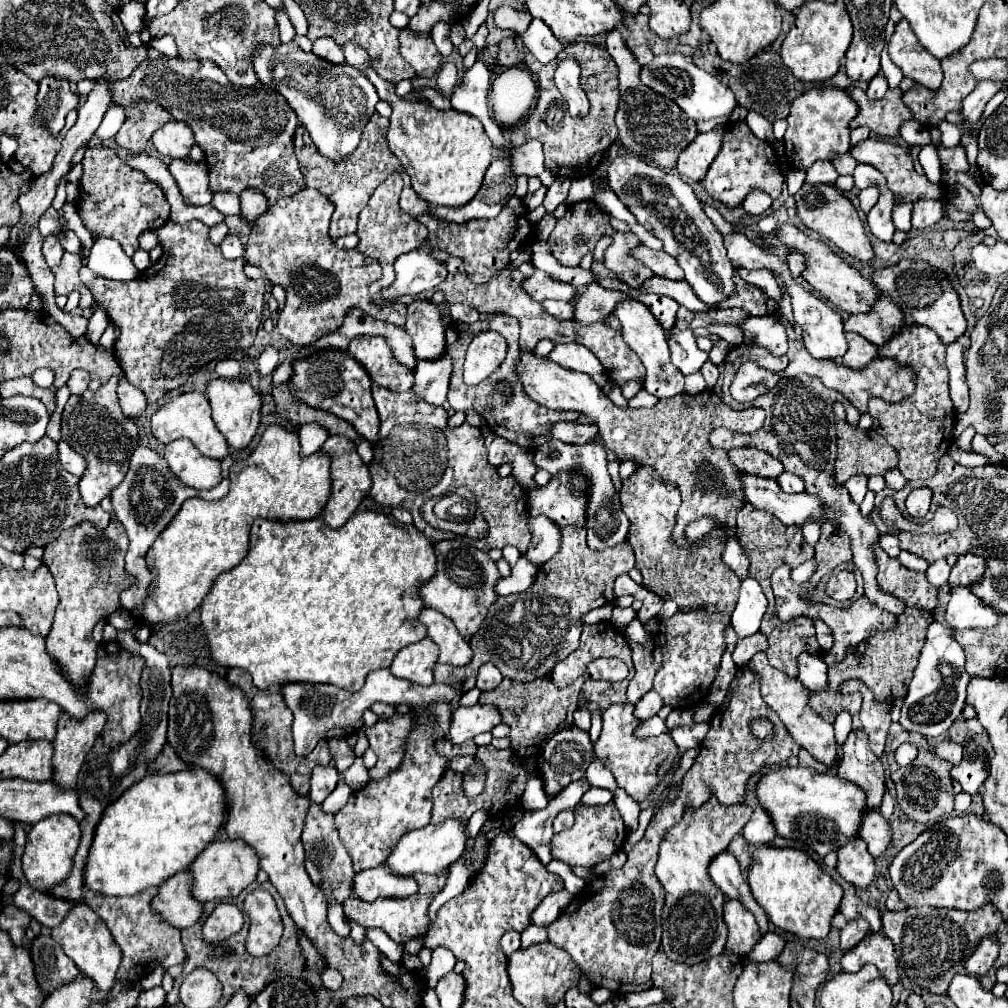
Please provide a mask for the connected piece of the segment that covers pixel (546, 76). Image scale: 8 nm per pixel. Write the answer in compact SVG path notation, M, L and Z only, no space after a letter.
M507 37L507 39L503 39L503 41L499 43L497 61L499 61L499 65L503 65L503 67L525 63L527 69L537 77L537 99L535 99L535 105L533 105L529 117L527 117L521 125L515 125L513 129L509 129L509 131L511 131L511 143L517 147L517 145L521 145L521 143L525 143L525 141L529 141L529 139L533 139L533 137L539 139L539 141L543 143L545 167L547 167L549 171L553 171L557 177L577 179L577 177L587 177L587 175L591 175L591 173L601 165L607 147L617 139L617 127L615 127L615 123L613 123L613 117L615 117L617 103L619 103L619 89L617 89L619 81L617 81L617 65L615 65L615 61L609 57L607 51L599 49L597 45L589 45L589 43L585 43L585 41L579 41L579 43L571 43L565 53L569 53L571 57L575 57L575 59L579 61L579 67L581 67L581 87L589 87L591 111L589 111L589 115L585 115L585 117L571 117L569 111L565 109L565 99L563 99L563 95L561 95L559 89L555 87L553 75L555 75L555 69L557 69L559 61L561 61L563 57L555 59L553 63L543 65L543 63L539 63L539 61L529 53L529 49L523 47L523 43L521 43L519 37Z

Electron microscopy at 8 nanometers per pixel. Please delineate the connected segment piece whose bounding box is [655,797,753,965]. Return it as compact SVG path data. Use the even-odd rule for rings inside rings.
M715 797L697 809L687 809L681 823L665 831L659 845L659 859L655 875L665 889L663 907L663 939L661 949L677 963L695 965L723 953L727 927L723 923L723 893L711 883L707 865L711 859L725 851L729 841L749 821L753 809L745 805L721 805Z

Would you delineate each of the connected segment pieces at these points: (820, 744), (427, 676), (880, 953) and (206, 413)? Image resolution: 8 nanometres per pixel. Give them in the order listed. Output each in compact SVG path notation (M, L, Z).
M757 653L747 665L747 669L753 669L759 675L761 681L761 695L765 699L765 703L779 715L779 719L783 721L783 725L787 727L787 731L791 733L791 737L795 739L795 743L799 743L803 749L807 749L817 761L825 763L827 767L835 761L835 739L833 739L833 725L823 721L817 713L813 713L813 709L807 705L807 689L803 687L803 683L797 681L797 677L789 677L787 673L781 673L777 669L773 669L765 657L765 653Z
M425 637L401 649L401 653L397 653L389 669L395 677L409 679L411 683L417 683L417 685L431 685L433 665L437 663L437 655L439 655L437 645L429 637Z
M869 931L865 941L855 945L841 959L843 971L849 971L849 973L859 971L865 963L873 963L879 969L879 973L889 981L891 987L897 983L897 977L899 977L897 959L895 959L893 943L885 935L881 935L877 931Z
M193 391L193 393L183 393L175 399L169 399L165 405L161 405L153 415L151 415L151 433L159 443L169 443L175 439L189 439L197 447L197 451L205 457L213 459L223 459L227 455L227 441L215 427L211 419L211 407L205 397L205 393Z

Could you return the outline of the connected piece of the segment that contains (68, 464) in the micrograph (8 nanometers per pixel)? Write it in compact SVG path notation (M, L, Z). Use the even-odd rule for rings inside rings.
M59 441L57 447L59 447L59 459L61 459L63 467L65 467L69 473L81 477L83 471L85 471L85 459L83 459L79 453L75 453L65 441Z

